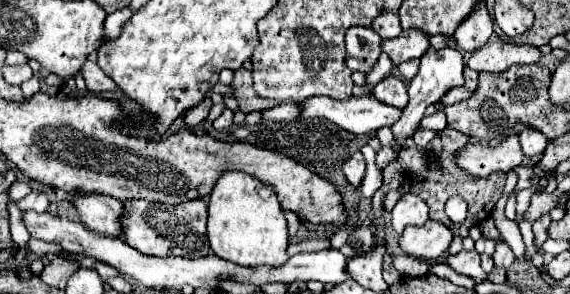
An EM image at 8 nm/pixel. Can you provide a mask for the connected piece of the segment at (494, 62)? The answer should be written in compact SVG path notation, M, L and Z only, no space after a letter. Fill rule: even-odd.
M492 34L488 44L474 50L468 58L468 66L476 72L504 72L512 64L534 64L542 54L536 46L518 46L504 42L500 36Z

